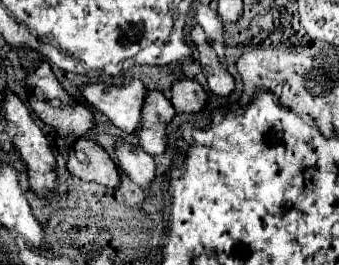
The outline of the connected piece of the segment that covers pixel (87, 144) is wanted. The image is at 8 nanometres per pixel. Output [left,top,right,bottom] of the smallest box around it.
[67,138,119,188]

